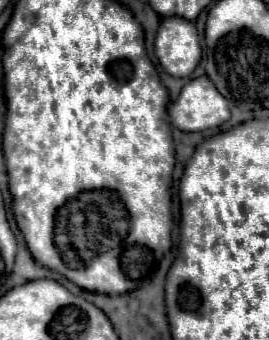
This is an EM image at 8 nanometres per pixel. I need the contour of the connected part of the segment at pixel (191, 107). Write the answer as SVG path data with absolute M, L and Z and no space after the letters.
M208 76L188 82L178 100L168 108L174 128L184 132L200 132L216 128L230 118L228 100L214 88Z

